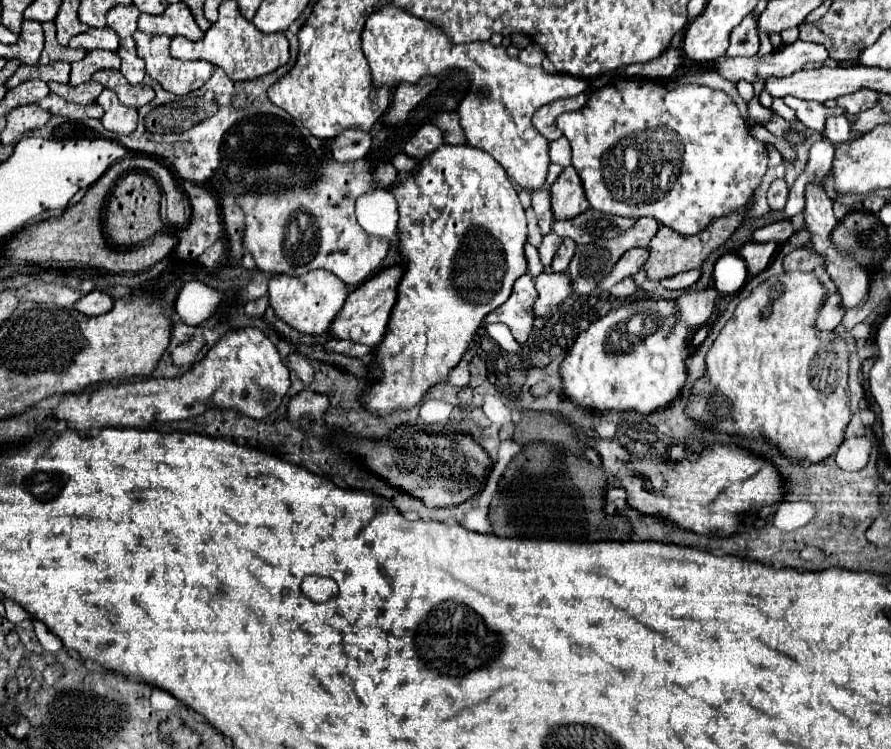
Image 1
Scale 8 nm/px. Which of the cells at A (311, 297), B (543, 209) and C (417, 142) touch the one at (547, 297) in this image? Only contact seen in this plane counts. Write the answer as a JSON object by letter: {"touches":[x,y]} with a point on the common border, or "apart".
{"A":"apart","B":"apart","C":"apart"}

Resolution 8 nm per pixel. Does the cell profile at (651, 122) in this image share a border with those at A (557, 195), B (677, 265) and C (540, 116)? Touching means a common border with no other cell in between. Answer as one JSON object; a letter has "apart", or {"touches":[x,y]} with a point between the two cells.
{"A":{"touches":[580,184]},"B":{"touches":[700,230]},"C":{"touches":[568,111]}}

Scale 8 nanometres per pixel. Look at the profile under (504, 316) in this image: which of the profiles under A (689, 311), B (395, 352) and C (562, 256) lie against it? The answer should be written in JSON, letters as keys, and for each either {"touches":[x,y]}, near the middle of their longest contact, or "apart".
{"A":"apart","B":{"touches":[506,300]},"C":"apart"}

